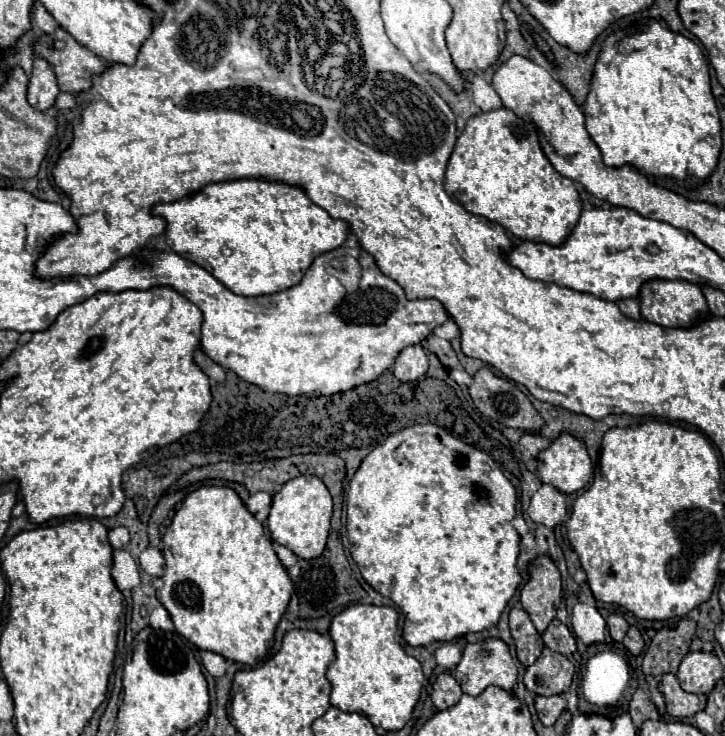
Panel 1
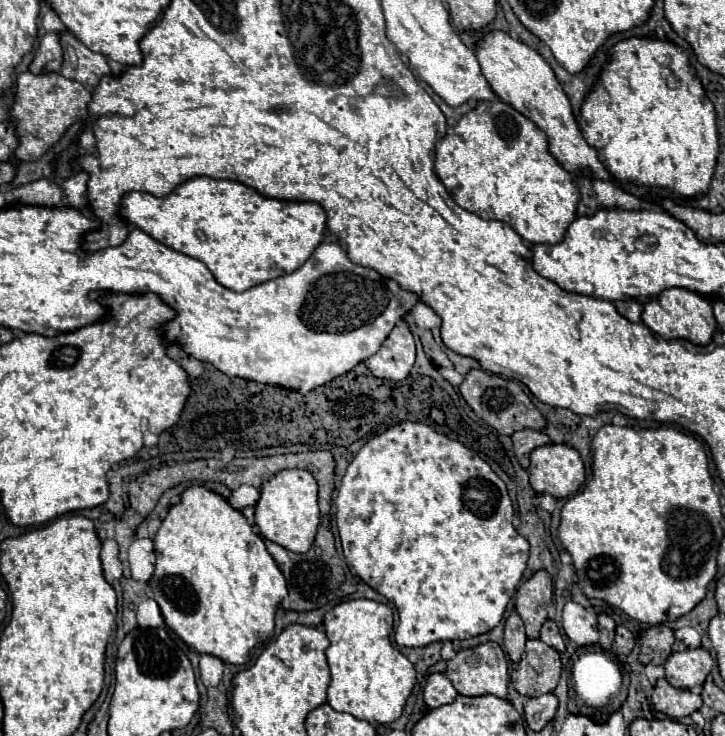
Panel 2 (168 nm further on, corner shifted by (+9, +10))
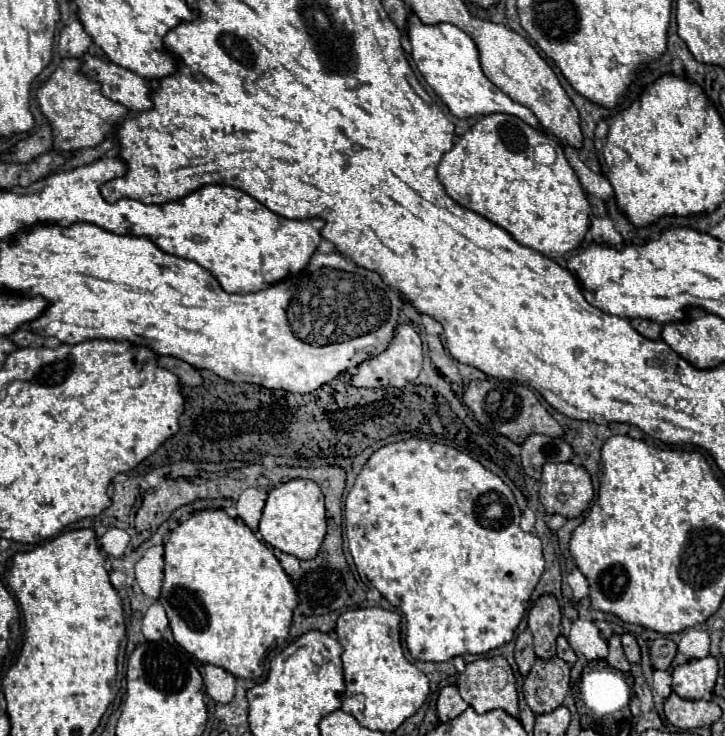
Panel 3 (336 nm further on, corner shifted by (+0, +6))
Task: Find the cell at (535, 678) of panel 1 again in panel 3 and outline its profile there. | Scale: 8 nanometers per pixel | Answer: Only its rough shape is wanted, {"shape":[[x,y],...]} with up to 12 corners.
{"shape":[[538,658],[524,680],[534,714],[552,712],[570,690],[570,666]]}

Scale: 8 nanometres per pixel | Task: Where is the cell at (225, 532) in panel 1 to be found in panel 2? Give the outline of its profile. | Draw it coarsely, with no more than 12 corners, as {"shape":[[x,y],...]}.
{"shape":[[219,494],[161,522],[149,588],[199,654],[247,664],[287,582]]}

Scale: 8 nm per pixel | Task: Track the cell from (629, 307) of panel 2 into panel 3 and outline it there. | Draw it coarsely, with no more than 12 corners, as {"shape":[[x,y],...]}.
{"shape":[[630,320],[644,338],[660,338],[662,324],[644,320]]}

